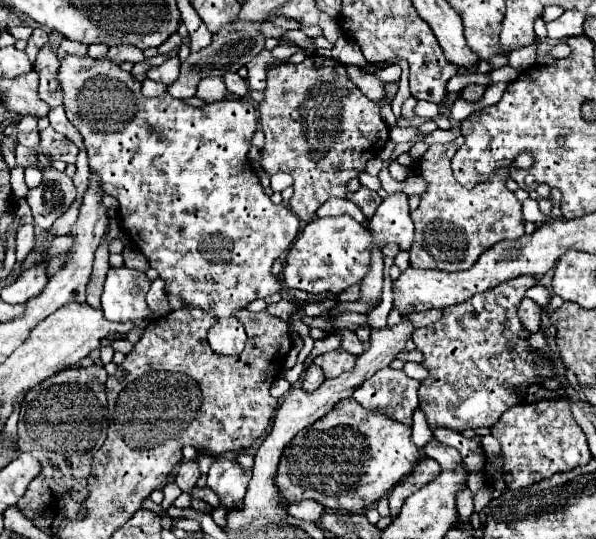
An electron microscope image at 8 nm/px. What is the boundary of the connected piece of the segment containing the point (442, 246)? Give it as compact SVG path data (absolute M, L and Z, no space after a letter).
M454 143L431 144L431 148L425 152L425 156L415 164L415 172L425 176L429 190L421 196L421 204L415 212L411 212L411 218L415 222L415 238L411 246L411 266L413 268L435 268L435 270L467 270L475 264L475 260L491 248L499 240L515 240L523 234L523 214L521 214L521 202L515 198L511 190L507 190L505 180L509 178L507 168L498 168L495 174L491 174L483 184L467 190L455 182L455 176L451 172L451 158L458 151Z

